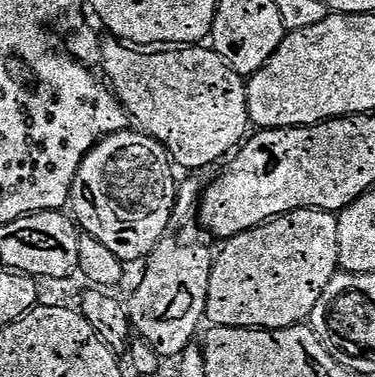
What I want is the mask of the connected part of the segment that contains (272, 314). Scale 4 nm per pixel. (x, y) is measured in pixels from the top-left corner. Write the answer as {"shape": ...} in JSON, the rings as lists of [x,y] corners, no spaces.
{"shape":[[[301,209],[300,211],[285,213],[283,217],[275,217],[272,221],[266,221],[263,225],[258,225],[254,229],[249,229],[240,235],[231,237],[229,241],[221,246],[222,250],[219,251],[218,257],[216,253],[210,266],[205,320],[211,326],[223,329],[291,329],[294,325],[303,324],[309,318],[310,312],[316,307],[324,287],[328,287],[328,283],[338,269],[337,226],[338,219],[335,214],[325,213],[323,209]]]}

